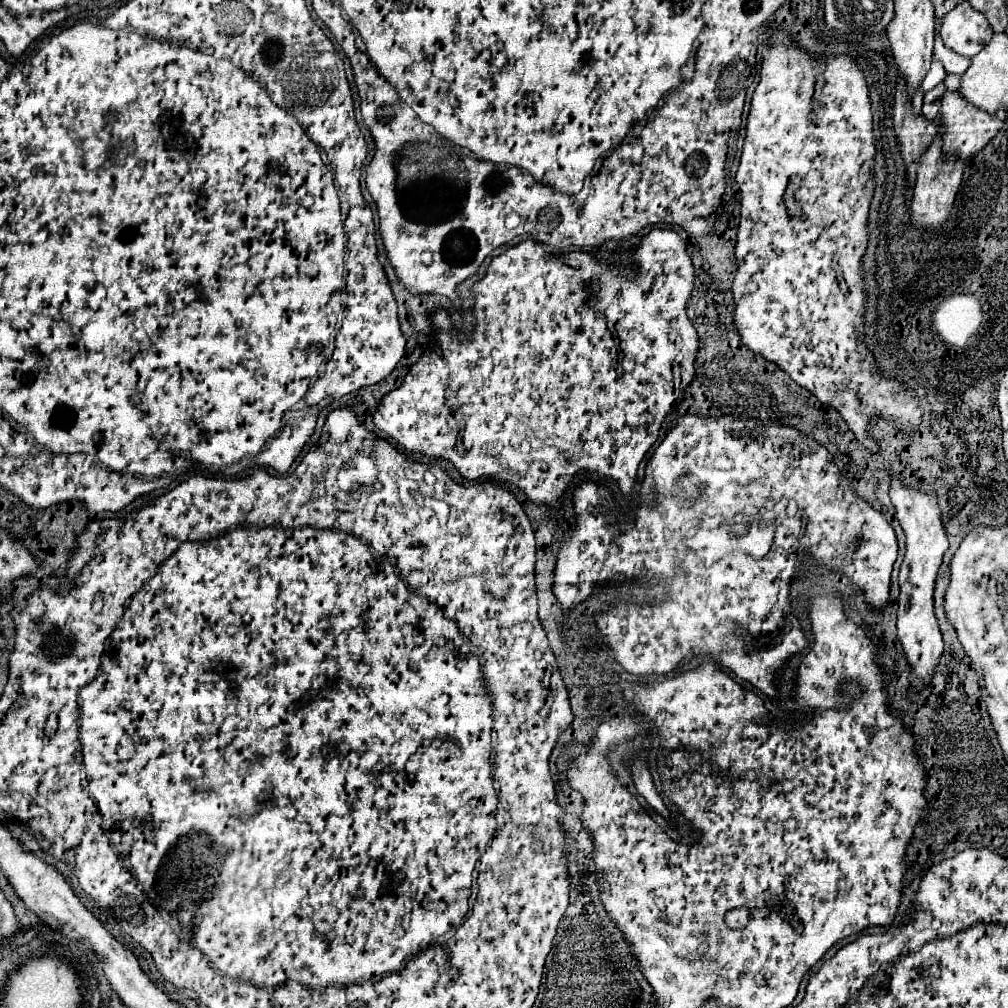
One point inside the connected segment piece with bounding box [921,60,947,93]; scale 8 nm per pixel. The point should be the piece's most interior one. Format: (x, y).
(936, 74)

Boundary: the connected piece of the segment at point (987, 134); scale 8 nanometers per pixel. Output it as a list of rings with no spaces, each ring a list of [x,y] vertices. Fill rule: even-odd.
[[[957,90],[945,92],[943,98],[941,98],[941,112],[939,112],[939,122],[941,122],[941,128],[945,130],[943,152],[945,154],[957,152],[963,160],[971,158],[975,152],[979,152],[1001,130],[1005,118],[1007,118],[1005,110],[999,110],[995,116],[991,116],[985,110],[979,110],[977,106],[969,104]]]

